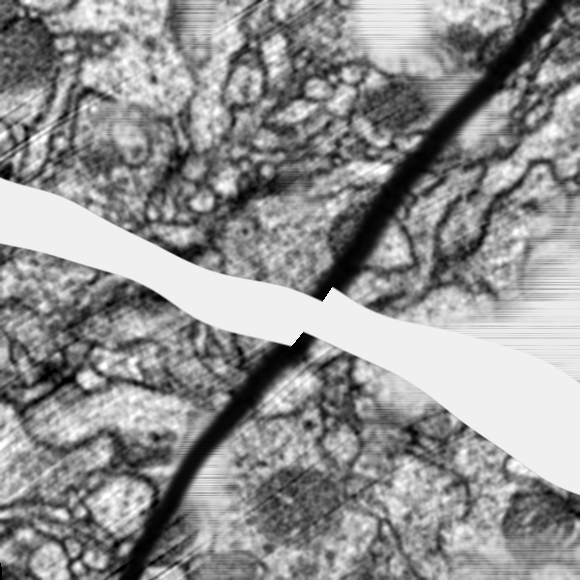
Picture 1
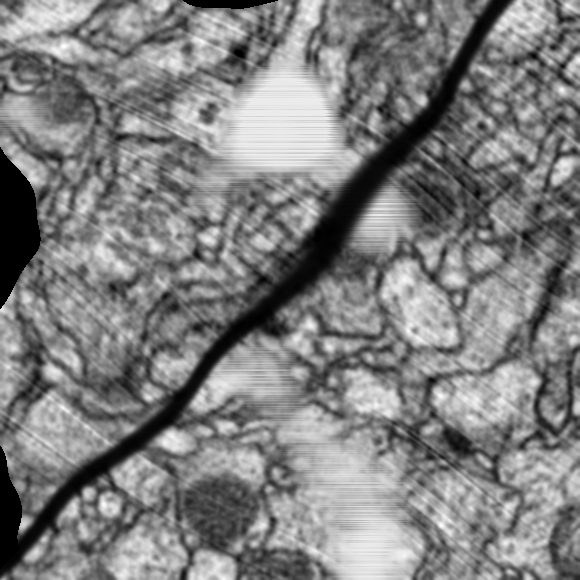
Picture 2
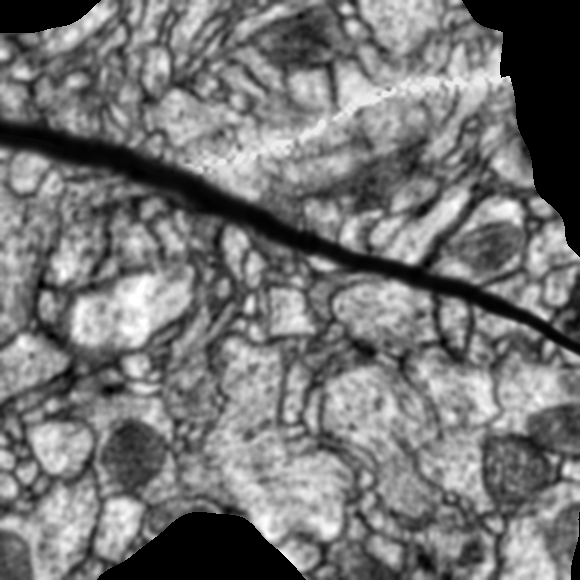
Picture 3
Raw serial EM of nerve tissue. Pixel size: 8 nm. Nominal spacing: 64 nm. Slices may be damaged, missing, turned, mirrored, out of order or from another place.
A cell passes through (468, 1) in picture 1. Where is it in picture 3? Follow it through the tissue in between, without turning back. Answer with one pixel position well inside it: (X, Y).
(405, 7)

